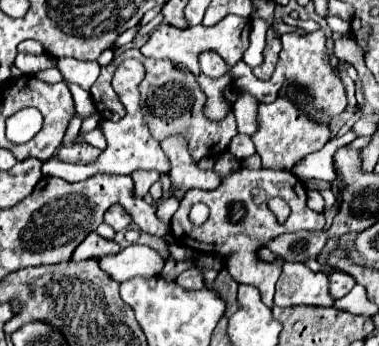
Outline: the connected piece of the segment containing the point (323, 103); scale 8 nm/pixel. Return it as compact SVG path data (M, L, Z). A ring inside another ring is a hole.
M315 31L315 33L307 33L307 35L297 35L297 33L285 33L281 35L281 43L283 49L279 53L279 61L275 67L275 73L269 81L261 81L253 75L251 67L241 59L237 61L233 67L229 67L219 55L214 51L205 51L199 56L199 65L202 72L212 78L223 77L225 73L231 75L233 81L233 89L237 93L251 93L253 97L257 97L259 103L271 103L277 97L277 91L281 91L283 87L297 83L297 91L305 97L303 109L317 121L325 123L331 117L339 115L345 107L347 107L347 97L345 97L345 85L341 83L337 71L329 65L327 61L327 49L325 49L325 33L323 31Z

